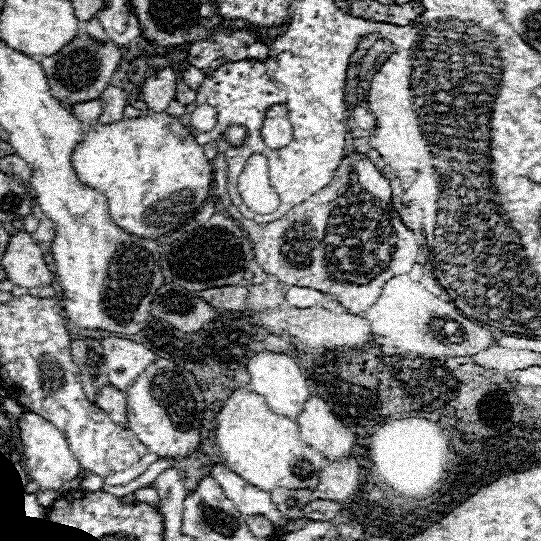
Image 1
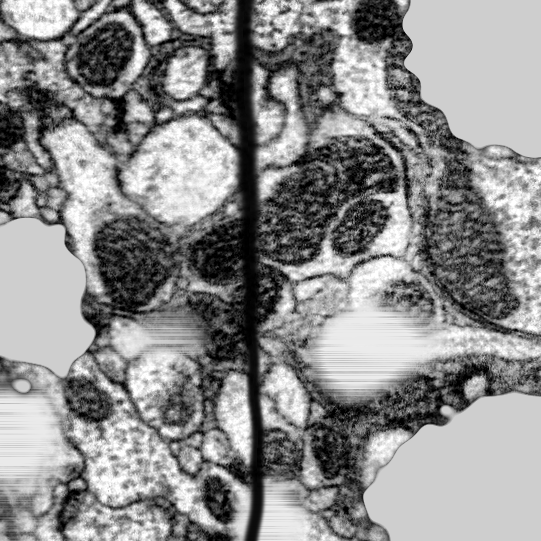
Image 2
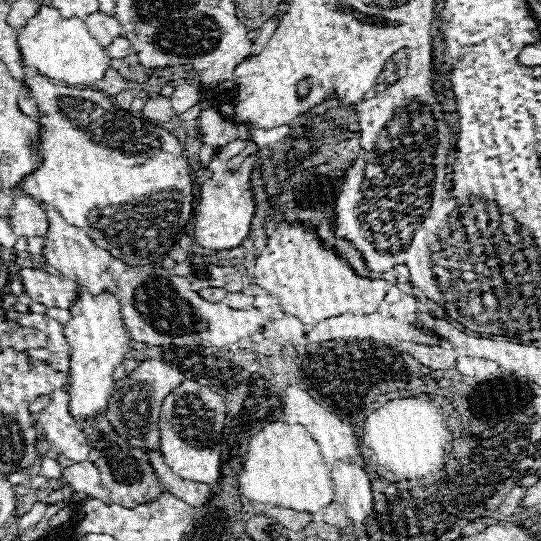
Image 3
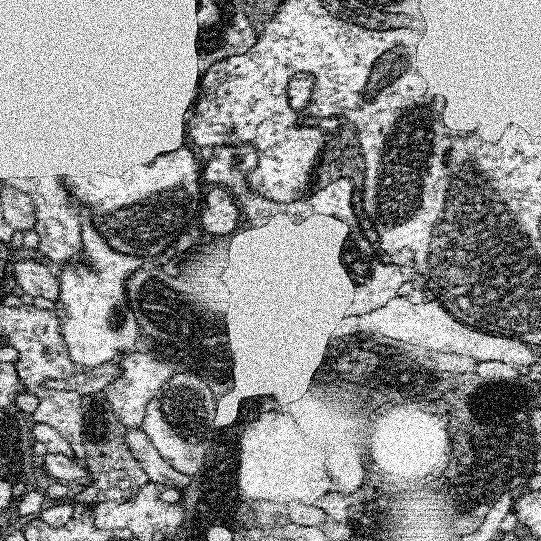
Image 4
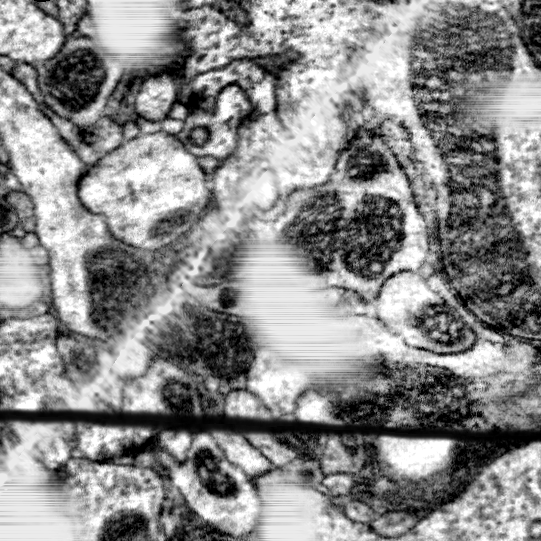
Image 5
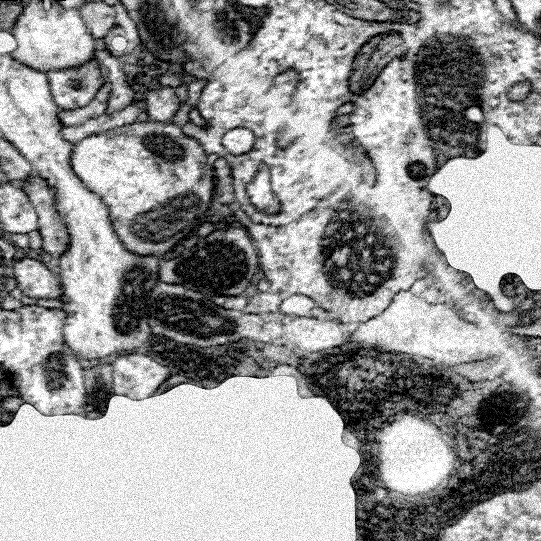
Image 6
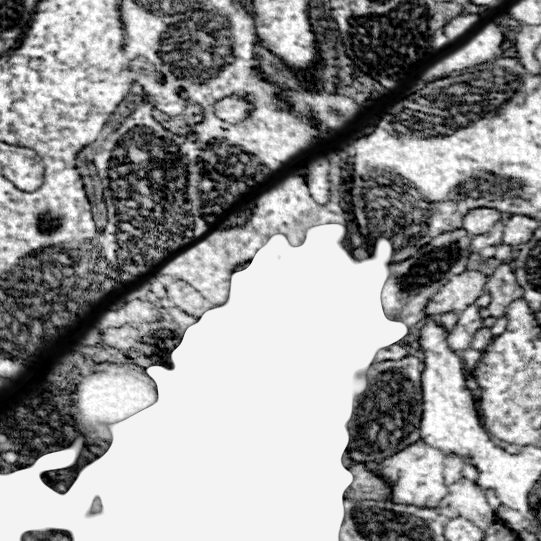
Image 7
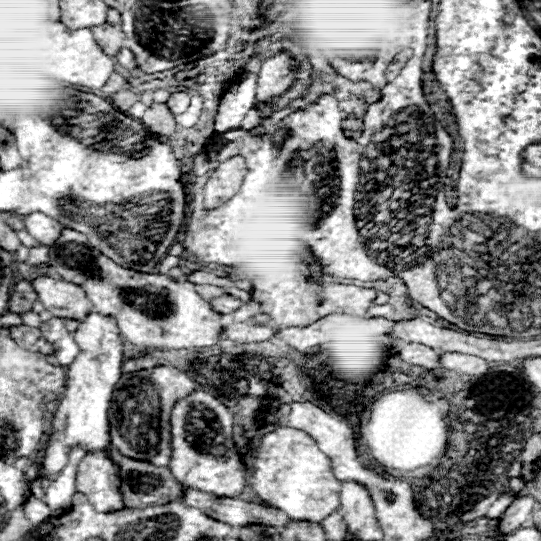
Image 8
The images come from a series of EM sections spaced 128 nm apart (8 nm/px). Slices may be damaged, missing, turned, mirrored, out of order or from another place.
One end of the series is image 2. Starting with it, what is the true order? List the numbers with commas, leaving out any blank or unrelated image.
2, 5, 1, 6, 4, 3, 8, 7

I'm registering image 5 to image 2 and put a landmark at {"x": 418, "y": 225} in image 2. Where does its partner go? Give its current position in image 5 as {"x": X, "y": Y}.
{"x": 439, "y": 230}

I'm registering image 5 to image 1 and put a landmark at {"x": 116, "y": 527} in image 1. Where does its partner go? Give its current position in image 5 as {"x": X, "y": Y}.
{"x": 122, "y": 498}

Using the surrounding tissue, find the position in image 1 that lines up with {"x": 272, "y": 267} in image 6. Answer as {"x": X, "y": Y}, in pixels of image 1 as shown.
{"x": 267, "y": 260}

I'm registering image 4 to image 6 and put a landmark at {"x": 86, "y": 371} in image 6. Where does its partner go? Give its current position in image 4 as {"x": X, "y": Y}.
{"x": 81, "y": 364}

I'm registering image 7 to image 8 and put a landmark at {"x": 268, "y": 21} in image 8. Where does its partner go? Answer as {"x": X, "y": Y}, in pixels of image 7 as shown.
{"x": 284, "y": 35}

